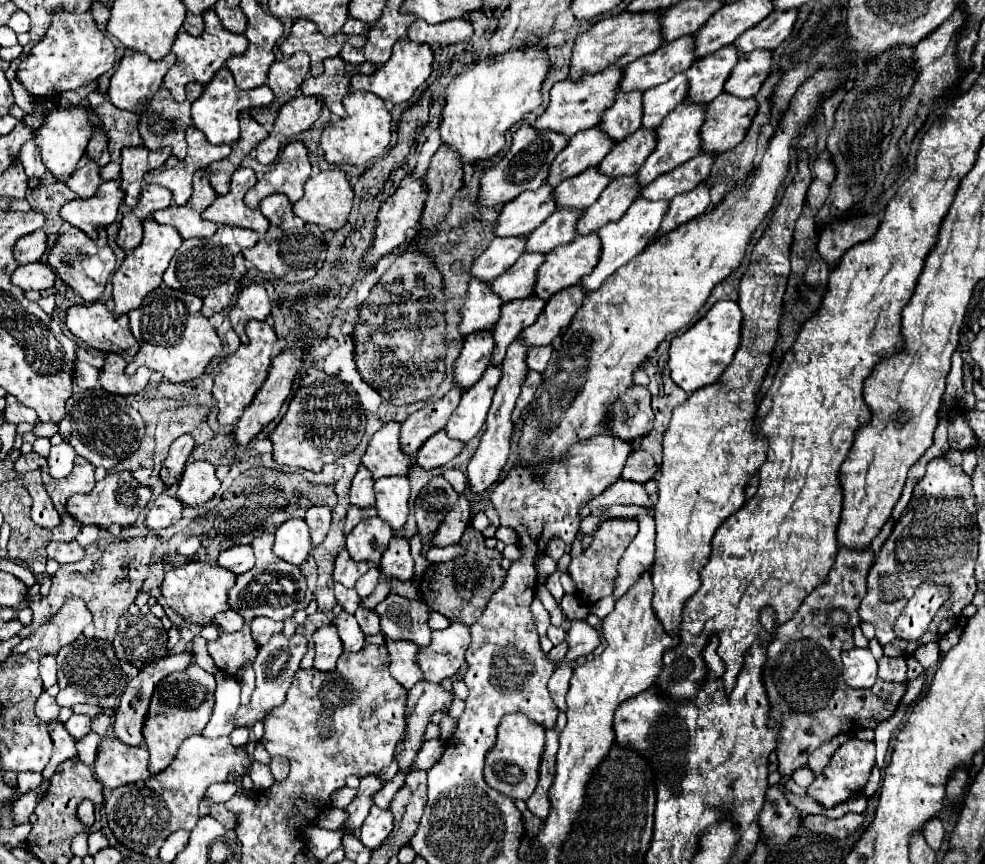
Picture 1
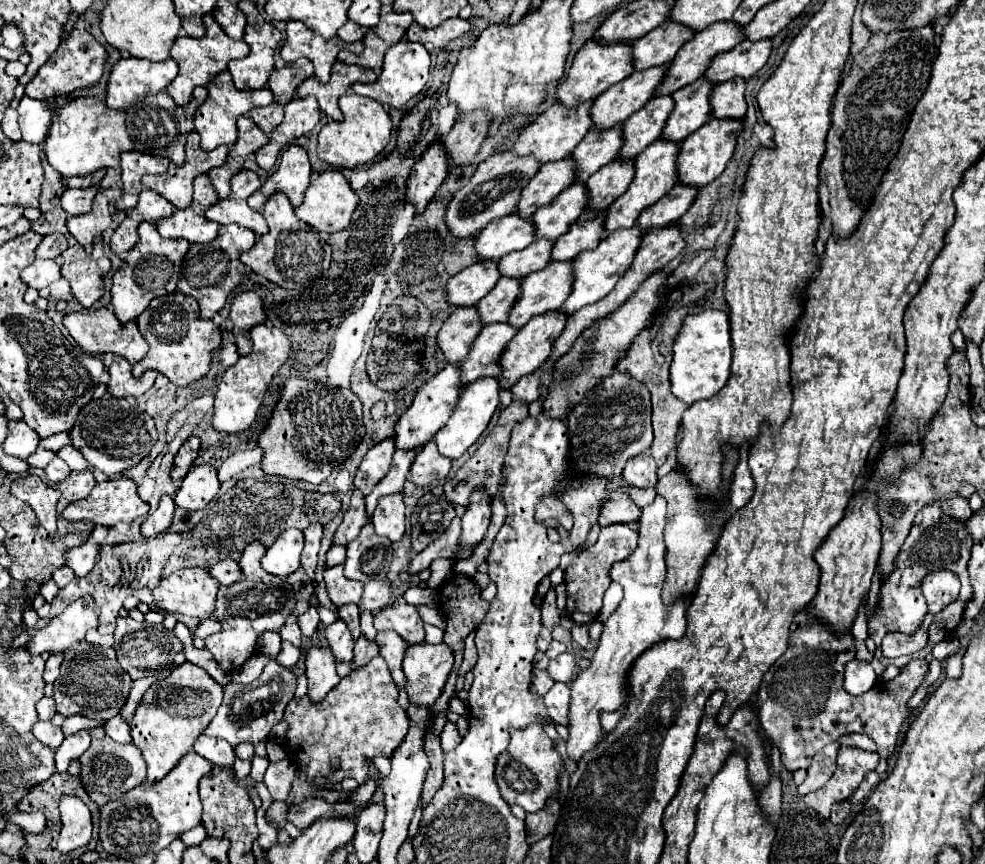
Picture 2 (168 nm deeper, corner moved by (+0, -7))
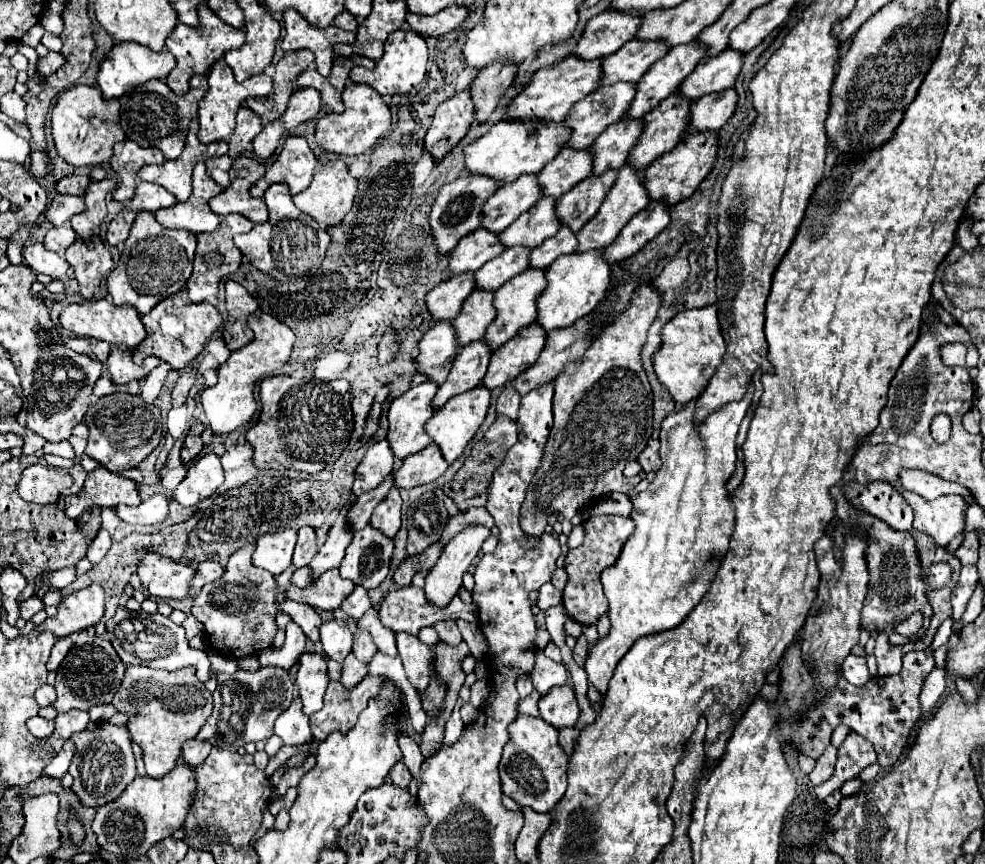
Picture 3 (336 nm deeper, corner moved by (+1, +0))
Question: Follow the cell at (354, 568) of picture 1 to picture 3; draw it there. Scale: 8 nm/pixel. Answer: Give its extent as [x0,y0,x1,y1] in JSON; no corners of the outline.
[295,569,355,611]

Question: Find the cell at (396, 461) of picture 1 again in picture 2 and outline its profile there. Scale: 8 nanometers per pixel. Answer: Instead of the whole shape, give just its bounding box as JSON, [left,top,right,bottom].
[354,438,394,496]

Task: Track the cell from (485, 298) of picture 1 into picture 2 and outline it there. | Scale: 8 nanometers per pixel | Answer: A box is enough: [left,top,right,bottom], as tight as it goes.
[438,306,482,362]

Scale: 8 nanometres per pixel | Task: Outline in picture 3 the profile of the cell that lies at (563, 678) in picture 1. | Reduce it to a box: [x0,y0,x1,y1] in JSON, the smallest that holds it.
[539,685,579,729]

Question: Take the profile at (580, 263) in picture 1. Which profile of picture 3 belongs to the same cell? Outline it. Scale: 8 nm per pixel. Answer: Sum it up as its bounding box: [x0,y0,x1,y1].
[483,269,545,351]

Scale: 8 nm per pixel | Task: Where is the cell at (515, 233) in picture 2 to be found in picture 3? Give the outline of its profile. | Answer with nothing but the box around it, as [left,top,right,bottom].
[449,229,505,275]

